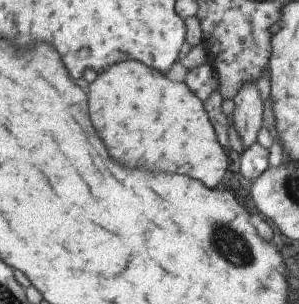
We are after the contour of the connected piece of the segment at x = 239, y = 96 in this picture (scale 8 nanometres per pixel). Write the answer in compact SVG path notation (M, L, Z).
M256 81L242 83L238 93L232 97L234 108L229 114L230 122L240 137L242 149L248 149L256 142L258 130L264 127L261 117L263 102L259 96Z

